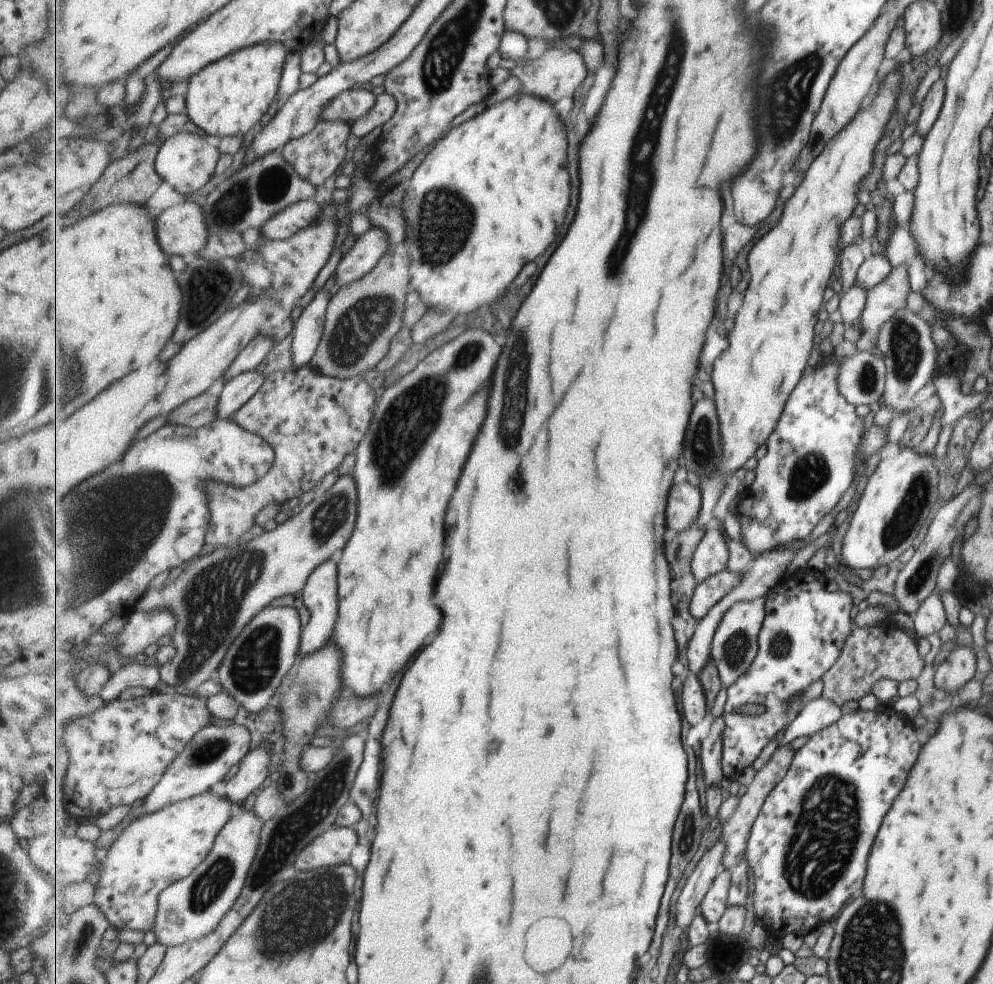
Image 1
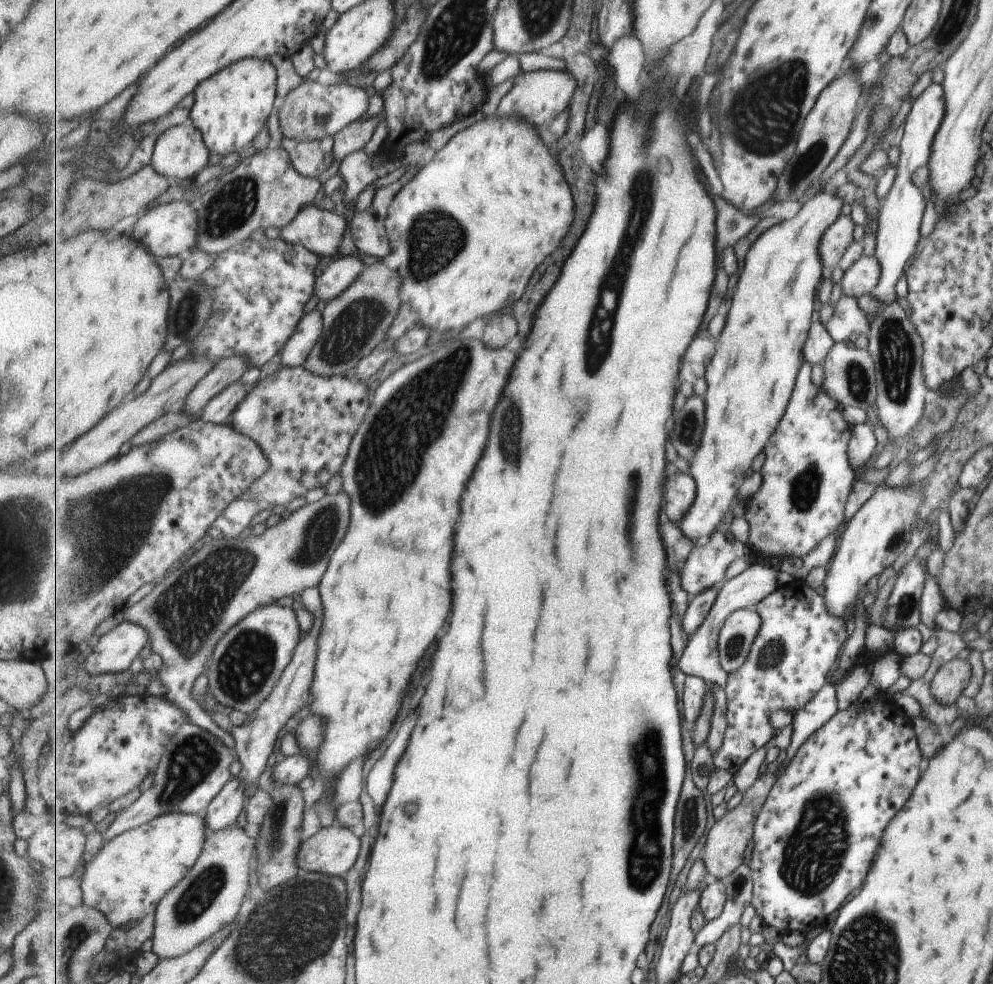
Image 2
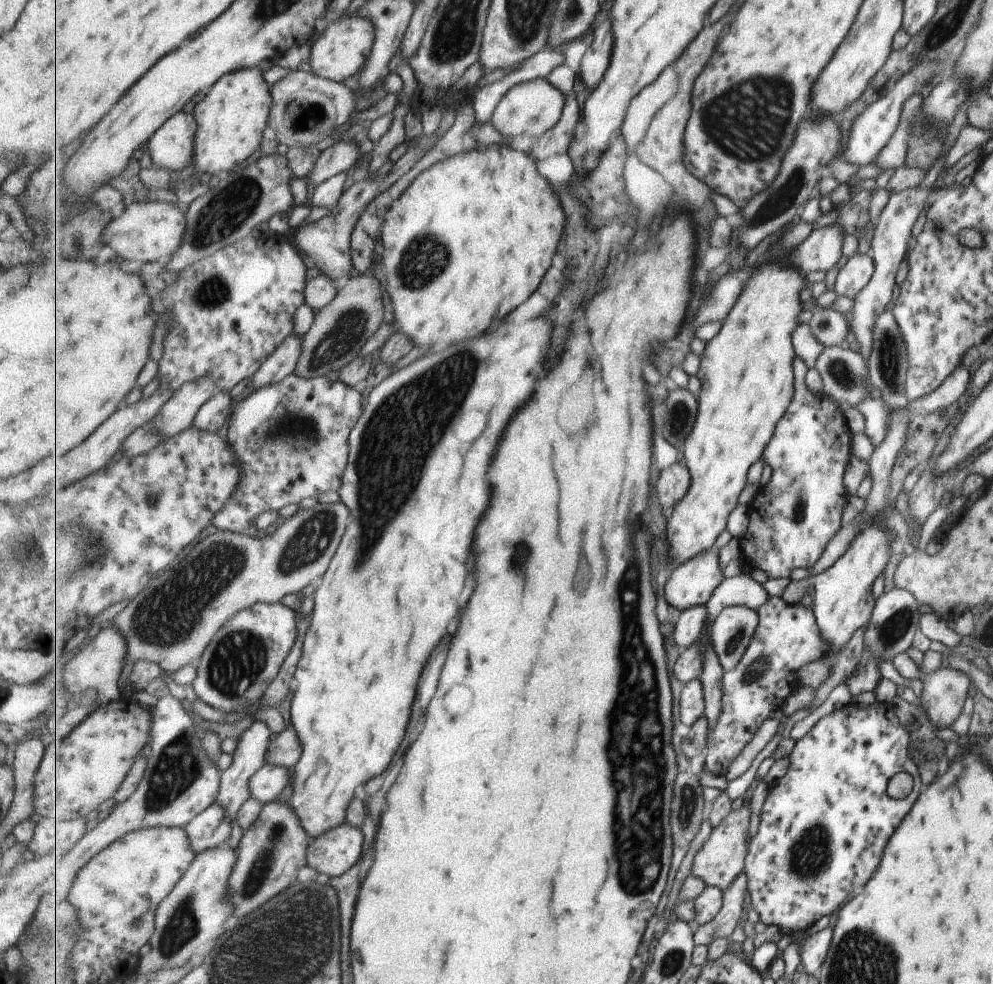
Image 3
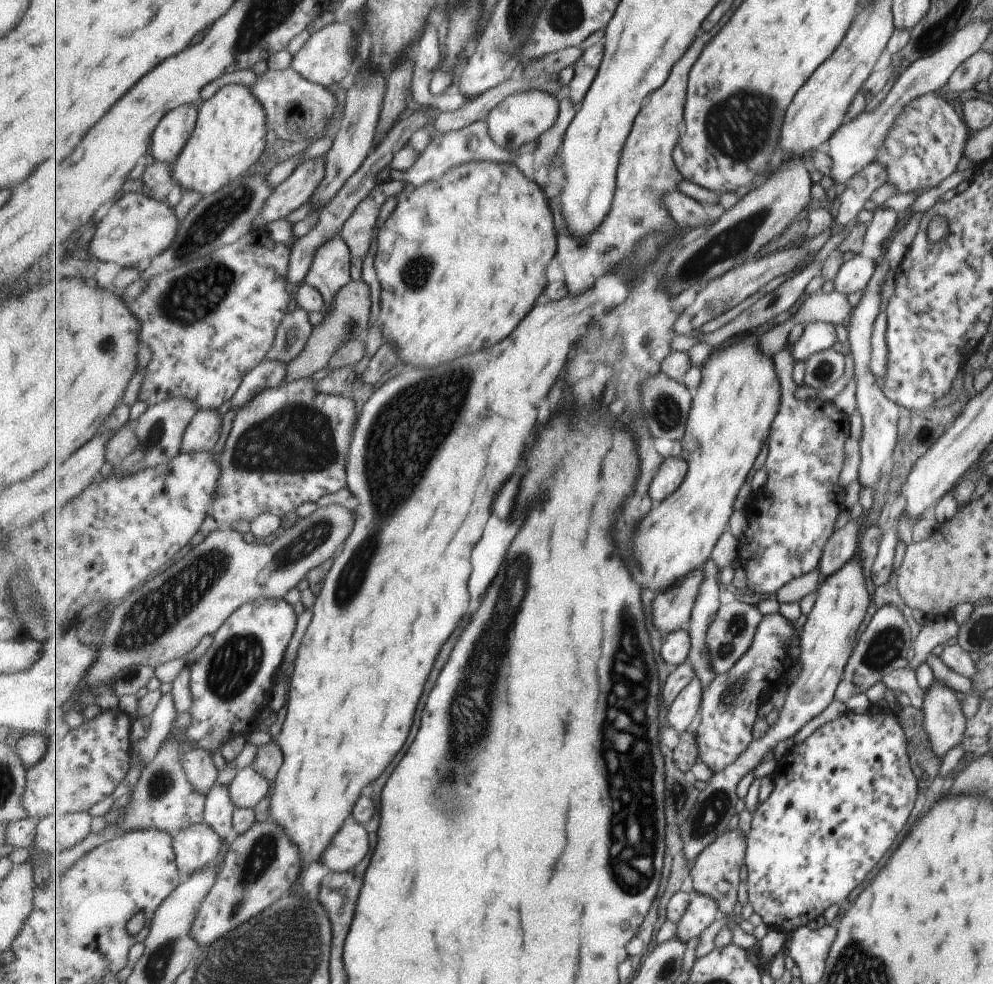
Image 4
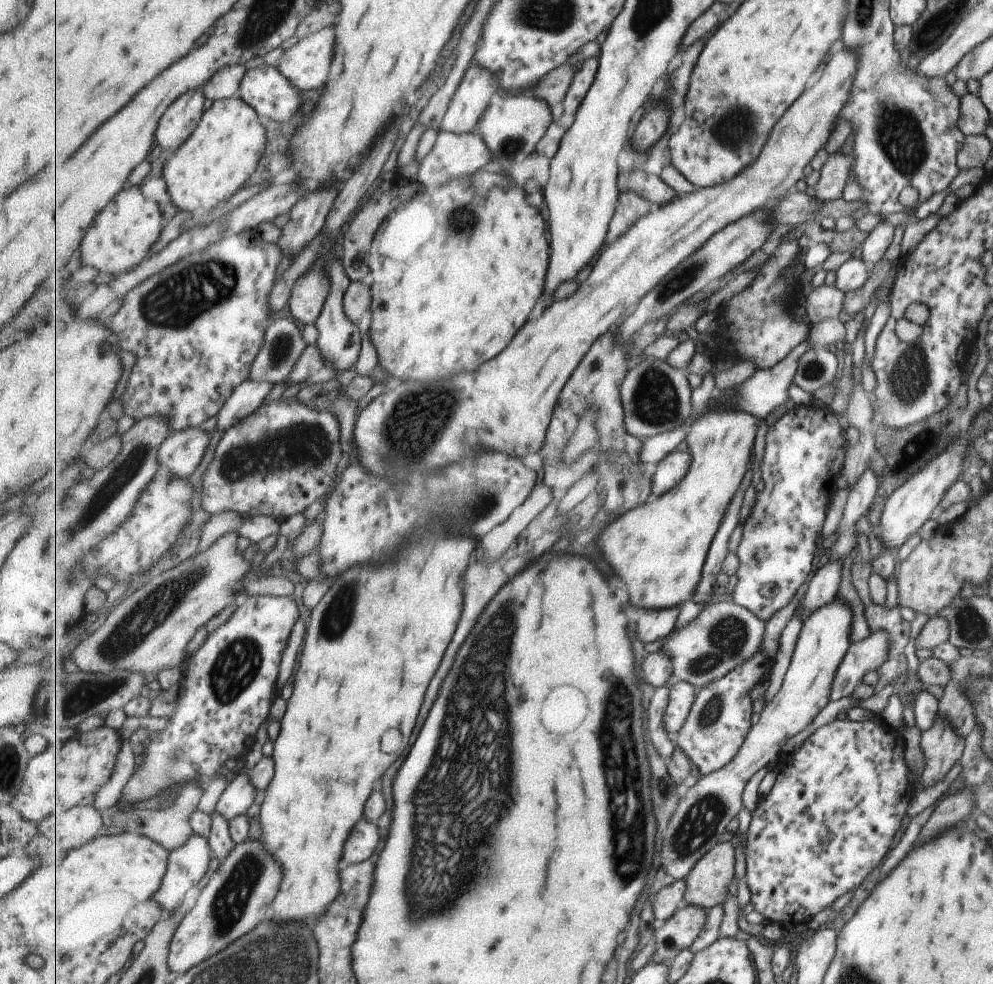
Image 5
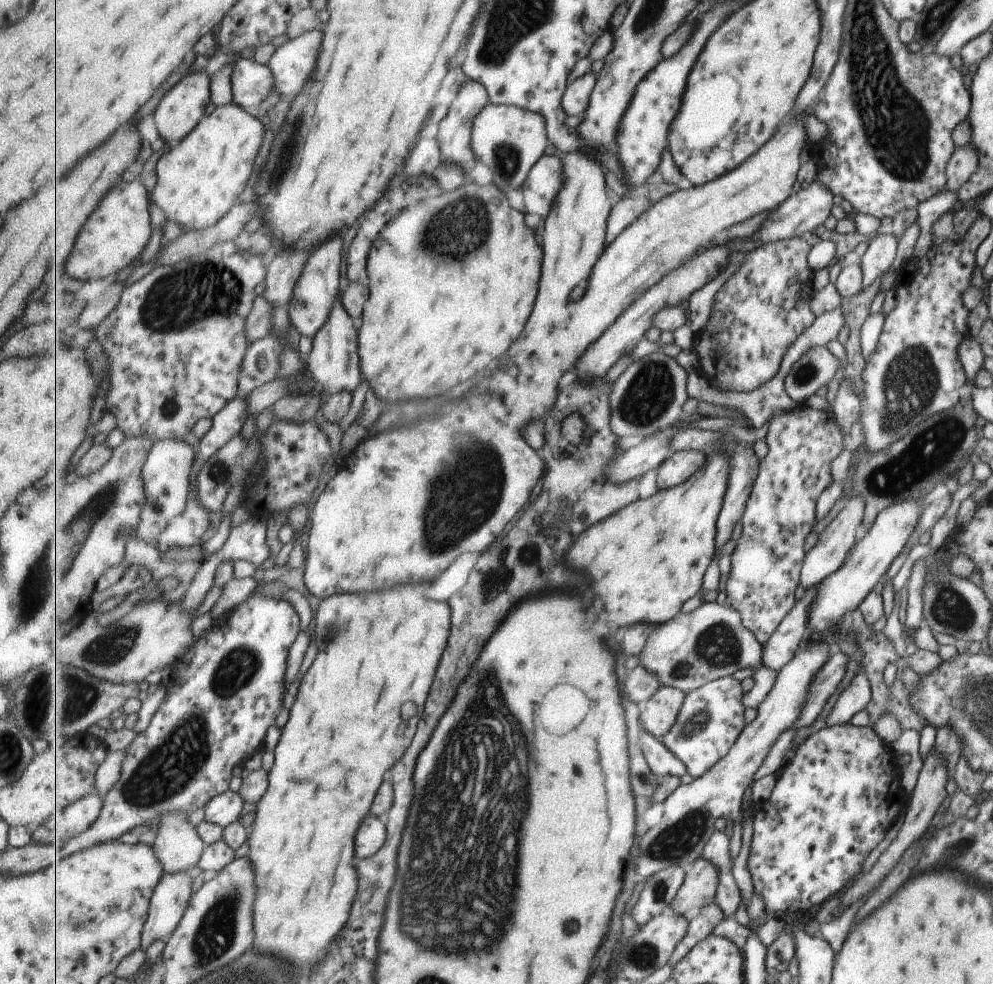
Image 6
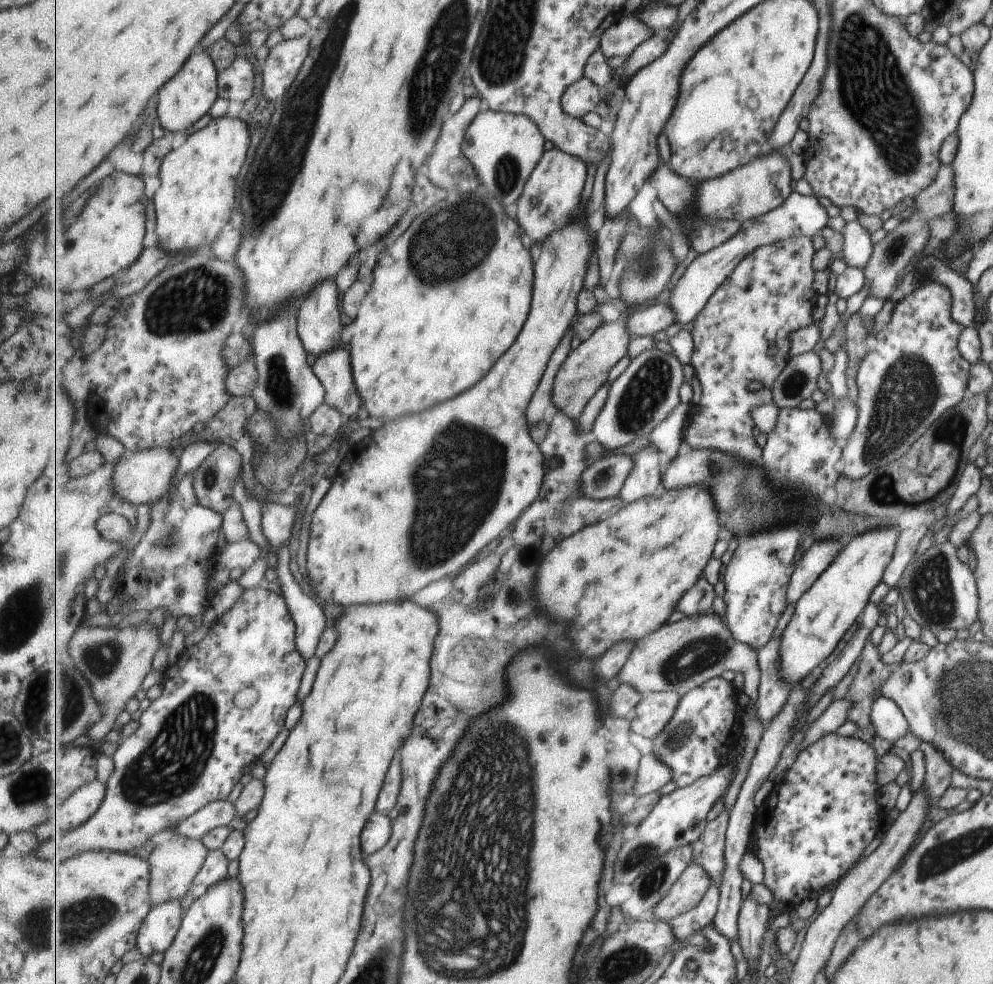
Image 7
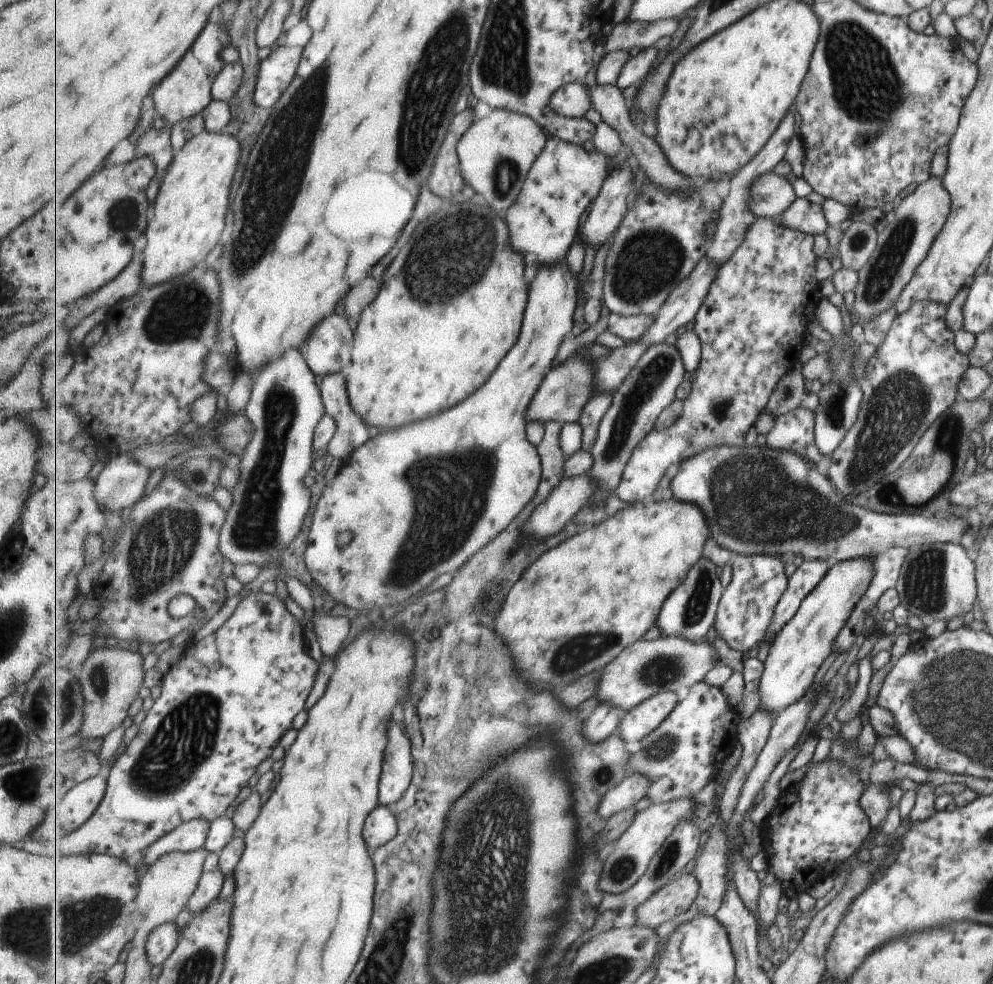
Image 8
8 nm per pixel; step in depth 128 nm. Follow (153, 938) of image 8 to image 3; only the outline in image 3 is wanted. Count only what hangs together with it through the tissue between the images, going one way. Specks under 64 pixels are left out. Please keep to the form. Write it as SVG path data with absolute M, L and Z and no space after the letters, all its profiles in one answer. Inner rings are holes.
M213 803L186 826L191 848L196 854L201 854L223 845L229 840L232 821L227 818L227 812L221 804Z

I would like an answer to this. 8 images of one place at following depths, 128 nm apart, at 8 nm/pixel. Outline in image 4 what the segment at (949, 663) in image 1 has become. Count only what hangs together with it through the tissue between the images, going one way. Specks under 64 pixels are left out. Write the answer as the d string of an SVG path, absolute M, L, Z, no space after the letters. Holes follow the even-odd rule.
M933 678L931 685L926 692L922 692L923 728L931 742L931 750L937 758L943 758L951 748L955 748L958 742L962 742L965 730L966 719L961 710L961 703L958 702L955 692L945 688Z

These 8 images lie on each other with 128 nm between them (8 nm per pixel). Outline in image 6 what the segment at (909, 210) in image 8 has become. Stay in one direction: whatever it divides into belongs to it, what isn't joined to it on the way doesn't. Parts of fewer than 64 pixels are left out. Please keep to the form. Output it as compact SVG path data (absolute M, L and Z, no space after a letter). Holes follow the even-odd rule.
M969 140L963 146L959 144L957 148L954 148L948 157L945 165L945 190L956 193L975 170L977 170L977 158Z

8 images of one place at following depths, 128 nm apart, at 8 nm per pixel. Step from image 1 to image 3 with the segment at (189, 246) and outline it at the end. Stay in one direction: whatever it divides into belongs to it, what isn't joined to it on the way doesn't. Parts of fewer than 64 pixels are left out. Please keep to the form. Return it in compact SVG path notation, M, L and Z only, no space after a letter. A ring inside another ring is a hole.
M161 201L125 202L125 209L113 224L107 226L105 244L121 260L155 262L168 260L183 244L188 225L187 213L174 204Z

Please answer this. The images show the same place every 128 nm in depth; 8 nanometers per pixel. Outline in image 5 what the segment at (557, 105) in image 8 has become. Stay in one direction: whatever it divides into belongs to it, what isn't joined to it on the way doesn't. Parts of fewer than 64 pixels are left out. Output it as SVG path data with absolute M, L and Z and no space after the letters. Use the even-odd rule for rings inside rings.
M591 58L586 60L583 66L576 71L575 78L565 95L563 107L560 109L564 110L569 116L576 116L587 93L591 90L591 86L593 86L598 73L600 65L599 59L600 58Z

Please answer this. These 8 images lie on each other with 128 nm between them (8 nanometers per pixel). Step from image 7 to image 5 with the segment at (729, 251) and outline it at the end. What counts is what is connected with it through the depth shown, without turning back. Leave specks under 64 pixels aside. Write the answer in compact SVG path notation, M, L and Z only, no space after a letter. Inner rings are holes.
M840 150L830 154L820 168L820 176L814 186L813 198L817 202L829 202L841 198L842 188L849 178L849 171L853 166L852 155L845 155Z

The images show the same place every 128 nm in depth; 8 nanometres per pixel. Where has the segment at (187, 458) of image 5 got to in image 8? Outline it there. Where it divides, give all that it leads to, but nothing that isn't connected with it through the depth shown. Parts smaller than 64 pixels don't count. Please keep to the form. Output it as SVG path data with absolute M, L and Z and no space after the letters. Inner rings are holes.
M120 452L111 457L99 473L97 502L103 512L121 512L124 507L133 507L145 494L147 480L155 468L145 468L131 454Z

